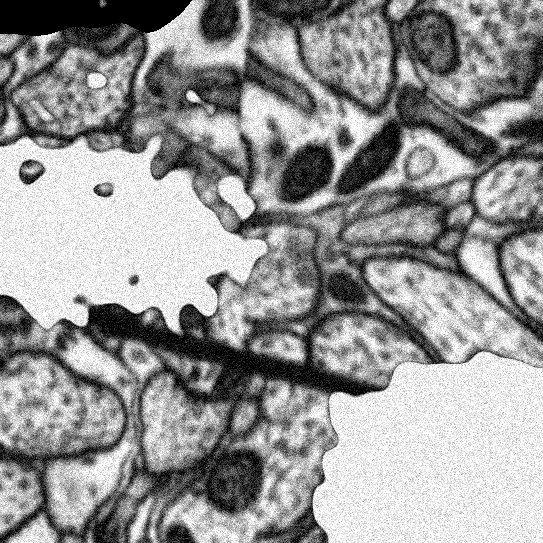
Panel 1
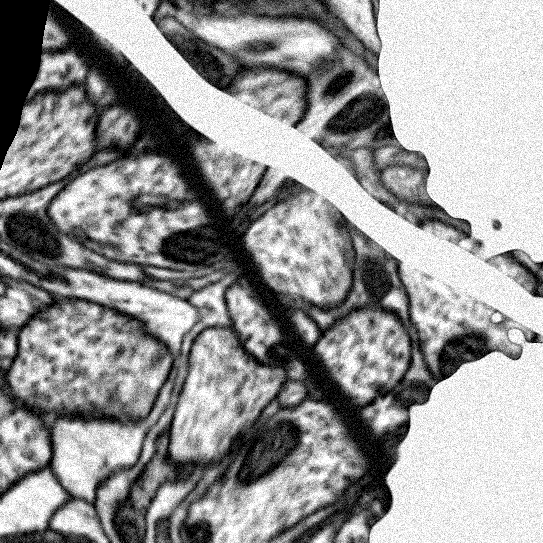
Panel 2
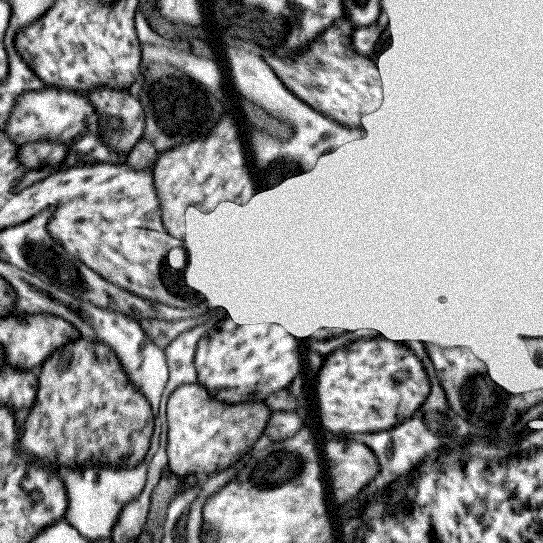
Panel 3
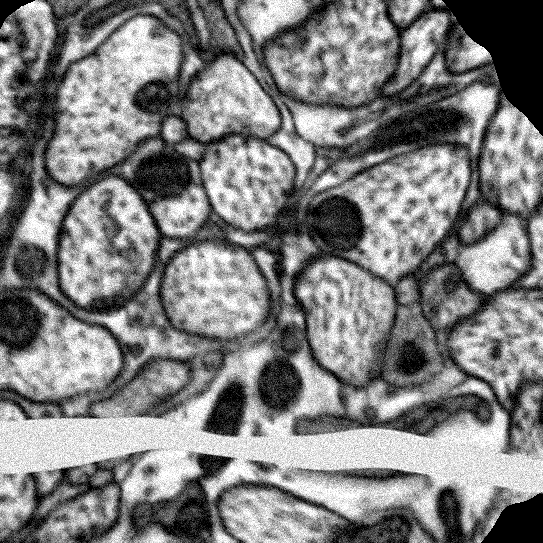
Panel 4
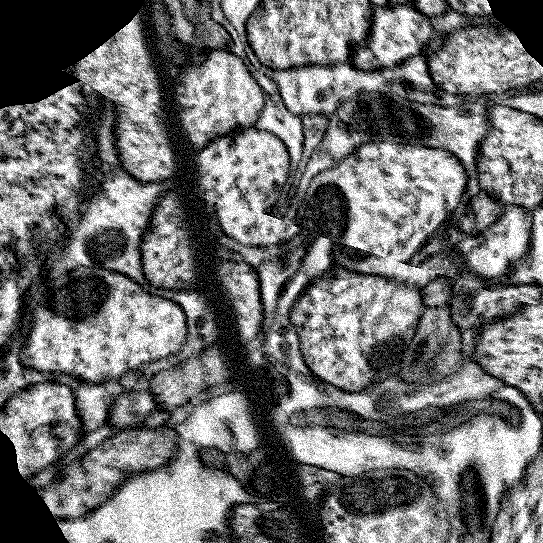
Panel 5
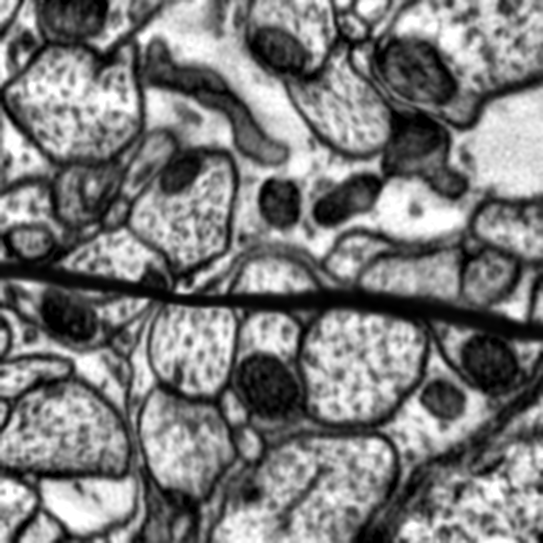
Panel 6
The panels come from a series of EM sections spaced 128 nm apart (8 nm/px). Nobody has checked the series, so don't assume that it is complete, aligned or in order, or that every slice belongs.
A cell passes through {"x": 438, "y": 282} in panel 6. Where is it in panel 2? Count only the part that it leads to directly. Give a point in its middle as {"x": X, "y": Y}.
{"x": 410, "y": 184}

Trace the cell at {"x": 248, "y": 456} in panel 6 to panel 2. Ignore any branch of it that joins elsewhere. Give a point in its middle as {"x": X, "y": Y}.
{"x": 293, "y": 394}

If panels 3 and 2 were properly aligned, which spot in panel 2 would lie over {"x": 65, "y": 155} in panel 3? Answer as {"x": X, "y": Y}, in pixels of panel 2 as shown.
{"x": 136, "y": 137}

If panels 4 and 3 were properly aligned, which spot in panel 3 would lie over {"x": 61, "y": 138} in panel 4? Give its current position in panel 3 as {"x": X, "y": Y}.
{"x": 346, "y": 494}

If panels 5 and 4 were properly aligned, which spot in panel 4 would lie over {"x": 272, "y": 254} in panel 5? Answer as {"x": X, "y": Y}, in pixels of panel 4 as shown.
{"x": 256, "y": 235}

